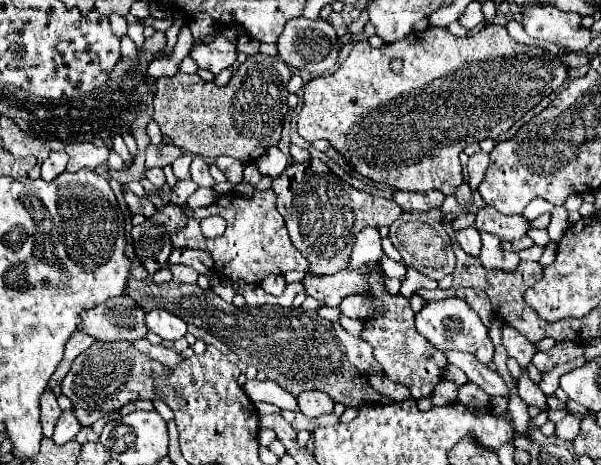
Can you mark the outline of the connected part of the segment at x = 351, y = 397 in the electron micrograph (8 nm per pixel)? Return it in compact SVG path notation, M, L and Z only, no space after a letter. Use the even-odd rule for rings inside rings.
M129 277L125 295L133 297L133 301L147 309L147 313L153 309L169 309L187 325L203 327L207 333L202 340L206 344L218 348L222 352L221 355L228 357L231 362L253 365L257 367L257 371L265 371L267 379L279 383L293 397L303 391L319 389L329 393L333 401L341 401L347 407L361 407L363 403L393 403L391 397L385 397L375 391L369 385L369 379L347 361L345 347L335 335L333 325L327 319L319 317L317 311L279 305L239 309L233 303L225 303L211 289L201 289L197 285L185 285L175 281L139 281L135 277Z

